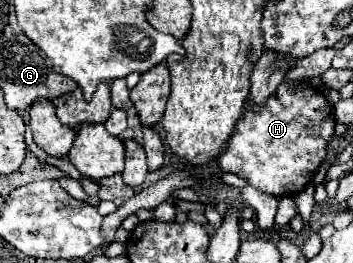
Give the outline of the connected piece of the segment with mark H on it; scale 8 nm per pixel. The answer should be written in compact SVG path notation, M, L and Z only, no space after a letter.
M300 81L280 83L276 95L272 95L264 107L248 109L244 117L238 121L236 133L230 137L228 151L220 157L220 171L230 171L242 177L248 185L256 187L262 193L272 197L294 197L298 195L314 177L314 171L322 165L326 157L326 141L334 133L334 109L332 105L318 93L316 89L300 89L292 91L292 85Z

